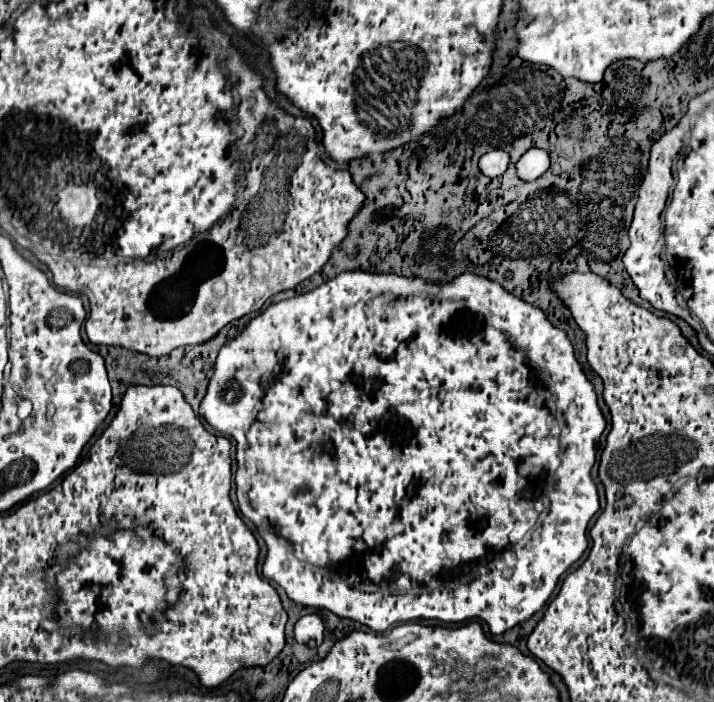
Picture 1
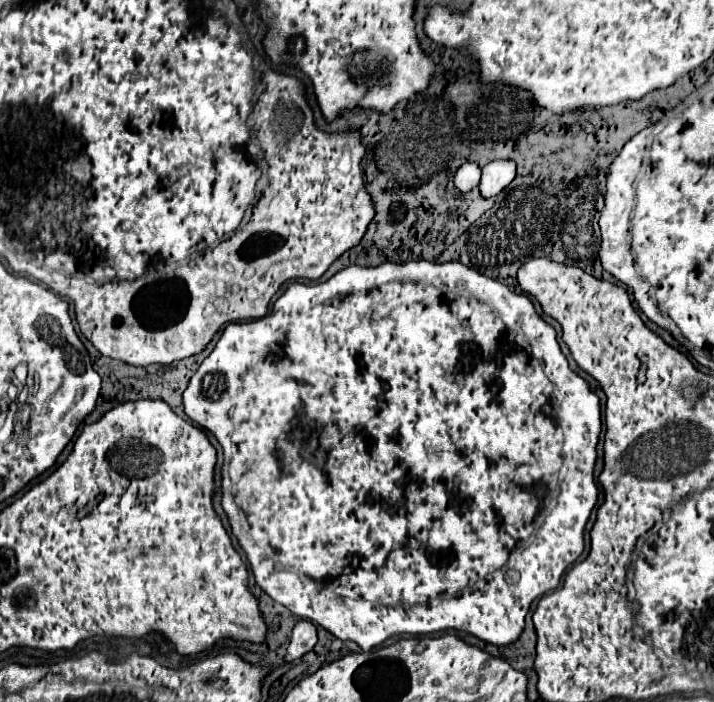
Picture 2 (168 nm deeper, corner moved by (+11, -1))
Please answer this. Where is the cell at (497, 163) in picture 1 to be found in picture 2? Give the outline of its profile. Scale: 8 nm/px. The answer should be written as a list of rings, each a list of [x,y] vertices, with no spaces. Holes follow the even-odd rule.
[[[467,162],[455,172],[455,186],[461,192],[469,192],[479,184],[479,178],[481,178],[481,166]]]

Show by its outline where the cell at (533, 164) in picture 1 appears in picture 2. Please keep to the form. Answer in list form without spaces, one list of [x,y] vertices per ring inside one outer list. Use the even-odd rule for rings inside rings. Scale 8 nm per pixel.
[[[513,160],[489,162],[487,166],[483,166],[483,176],[481,176],[479,190],[485,198],[495,196],[495,194],[503,192],[515,176],[517,176],[517,164],[513,164]]]

